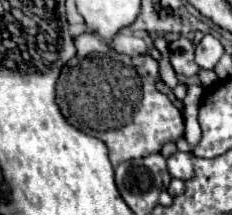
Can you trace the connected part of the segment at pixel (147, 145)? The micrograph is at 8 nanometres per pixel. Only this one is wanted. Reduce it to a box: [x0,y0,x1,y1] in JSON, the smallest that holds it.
[56,34,184,166]

